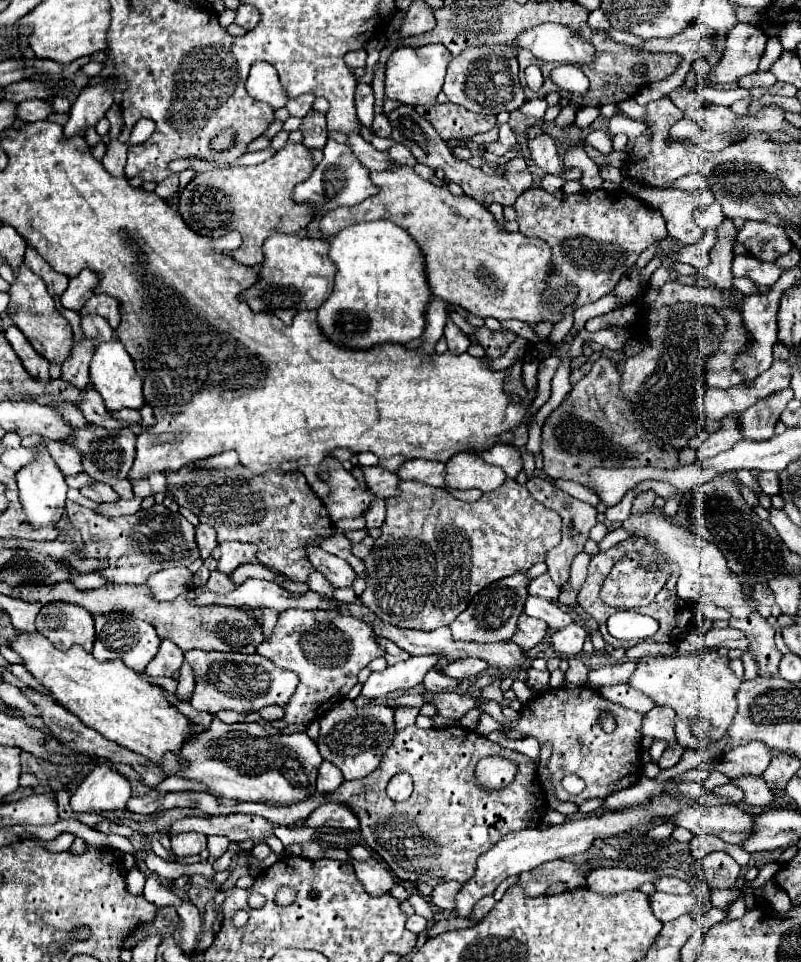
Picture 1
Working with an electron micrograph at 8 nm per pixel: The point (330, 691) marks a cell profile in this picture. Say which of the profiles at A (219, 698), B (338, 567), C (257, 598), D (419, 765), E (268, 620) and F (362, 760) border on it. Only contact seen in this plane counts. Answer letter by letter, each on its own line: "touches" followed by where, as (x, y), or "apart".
A: touches (283, 669)
B: apart
C: touches (316, 610)
D: apart
E: touches (274, 627)
F: touches (331, 707)

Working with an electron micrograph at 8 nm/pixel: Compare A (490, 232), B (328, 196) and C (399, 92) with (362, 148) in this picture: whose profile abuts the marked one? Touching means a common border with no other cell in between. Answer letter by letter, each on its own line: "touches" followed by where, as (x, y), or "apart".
A: touches (384, 170)
B: touches (357, 157)
C: apart

